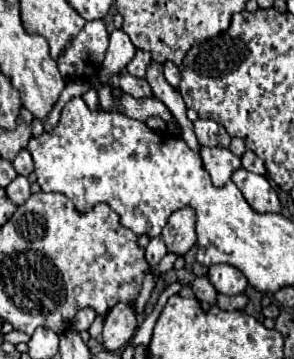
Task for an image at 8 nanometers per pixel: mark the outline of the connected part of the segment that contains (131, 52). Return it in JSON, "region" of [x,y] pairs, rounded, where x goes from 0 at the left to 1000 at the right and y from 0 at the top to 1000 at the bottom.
{"region":[[[388,86],[374,97],[374,125],[367,125],[367,142],[361,142],[361,159],[347,170],[347,187],[340,187],[340,220],[354,231],[367,231],[367,214],[381,203],[401,203],[415,198],[463,153],[463,131],[449,125],[442,103],[422,92],[422,86]]]}

